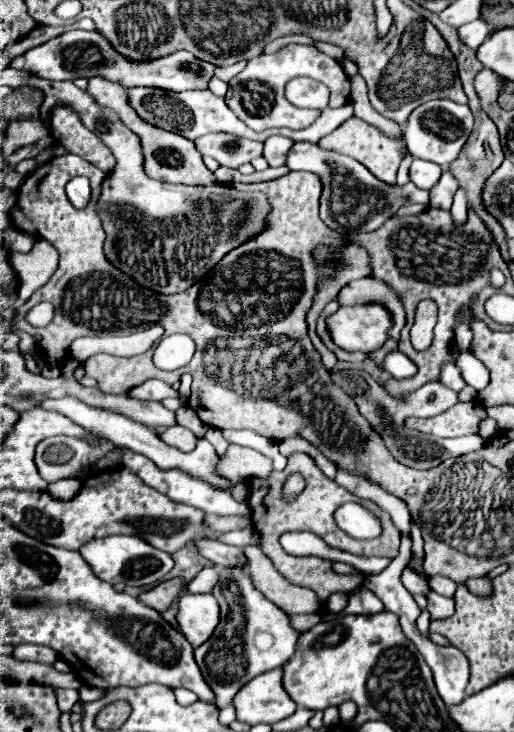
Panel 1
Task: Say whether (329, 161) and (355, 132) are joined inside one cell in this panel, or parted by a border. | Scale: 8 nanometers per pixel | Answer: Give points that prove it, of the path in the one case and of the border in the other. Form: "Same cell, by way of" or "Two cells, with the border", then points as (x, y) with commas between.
Two cells, with the border (317, 143), (322, 149), (353, 157), (356, 161), (362, 163), (364, 167), (367, 167), (375, 177), (385, 181), (385, 183), (394, 185), (397, 182)

